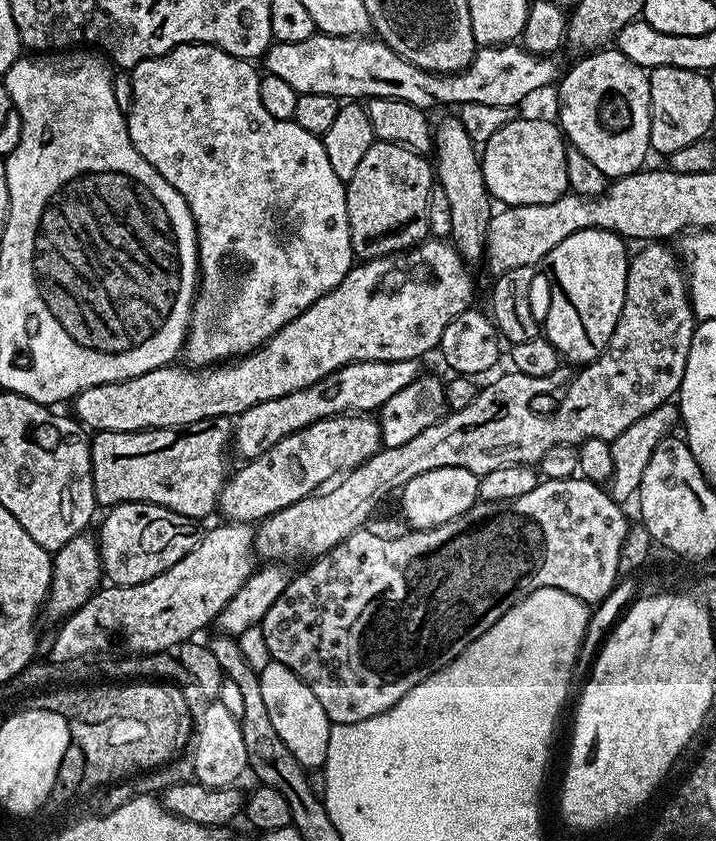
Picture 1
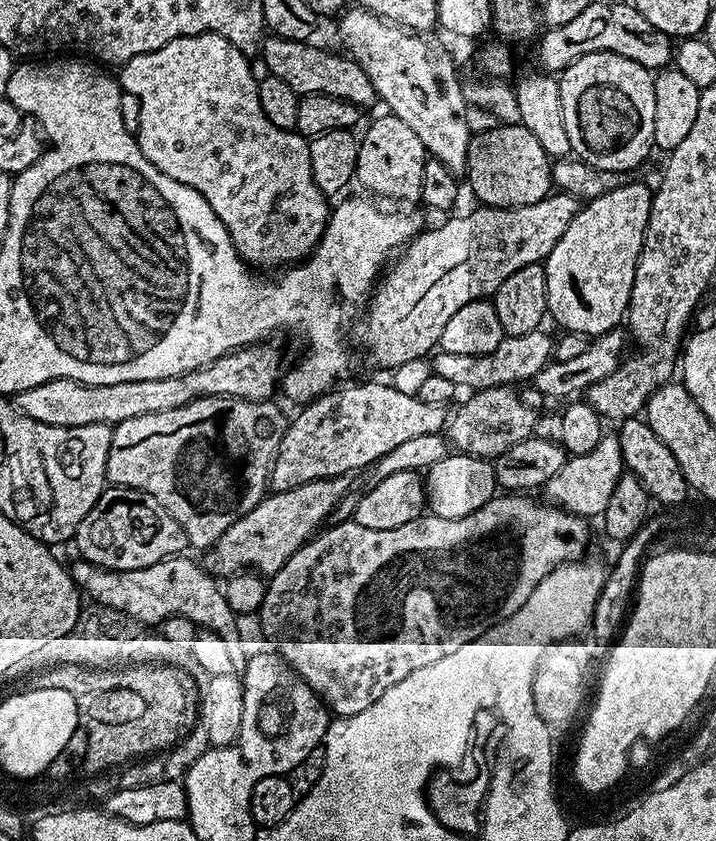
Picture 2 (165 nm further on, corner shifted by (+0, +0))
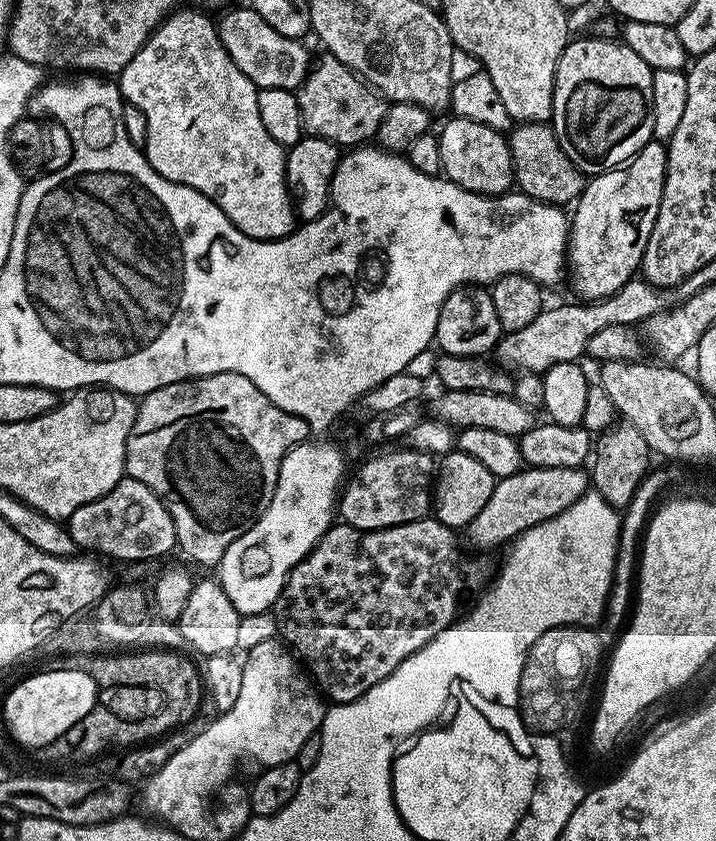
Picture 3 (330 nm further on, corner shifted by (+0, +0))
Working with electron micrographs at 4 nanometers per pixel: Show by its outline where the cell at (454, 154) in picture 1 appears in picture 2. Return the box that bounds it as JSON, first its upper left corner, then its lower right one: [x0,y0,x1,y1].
[339,7,473,178]

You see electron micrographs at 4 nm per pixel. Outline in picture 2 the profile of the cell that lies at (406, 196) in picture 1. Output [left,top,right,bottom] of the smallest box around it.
[355,114,426,201]

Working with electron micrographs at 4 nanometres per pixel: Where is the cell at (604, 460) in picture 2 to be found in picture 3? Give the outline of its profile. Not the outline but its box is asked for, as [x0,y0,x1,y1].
[466,467,590,548]

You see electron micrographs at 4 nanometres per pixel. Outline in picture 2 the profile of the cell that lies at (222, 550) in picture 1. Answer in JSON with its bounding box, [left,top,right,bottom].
[206,476,349,578]

